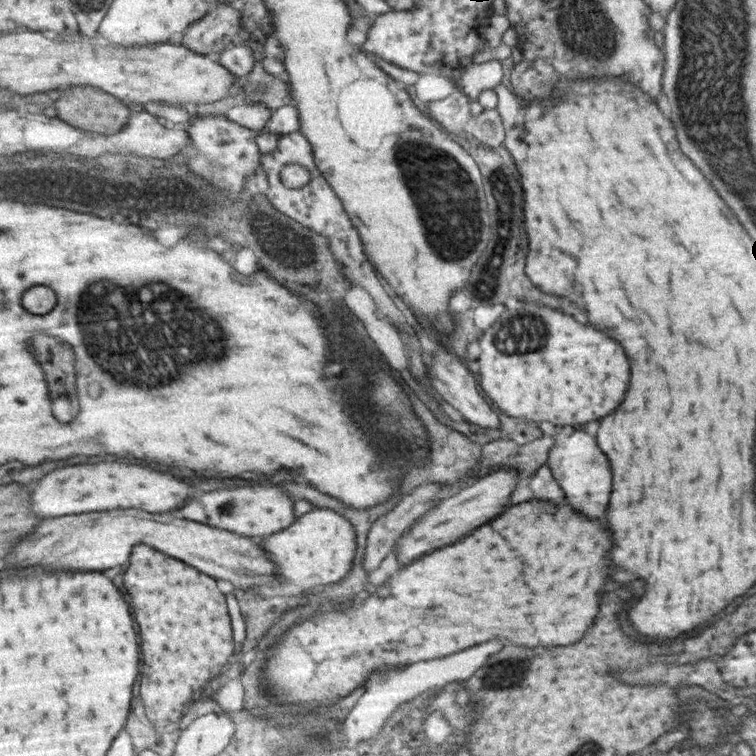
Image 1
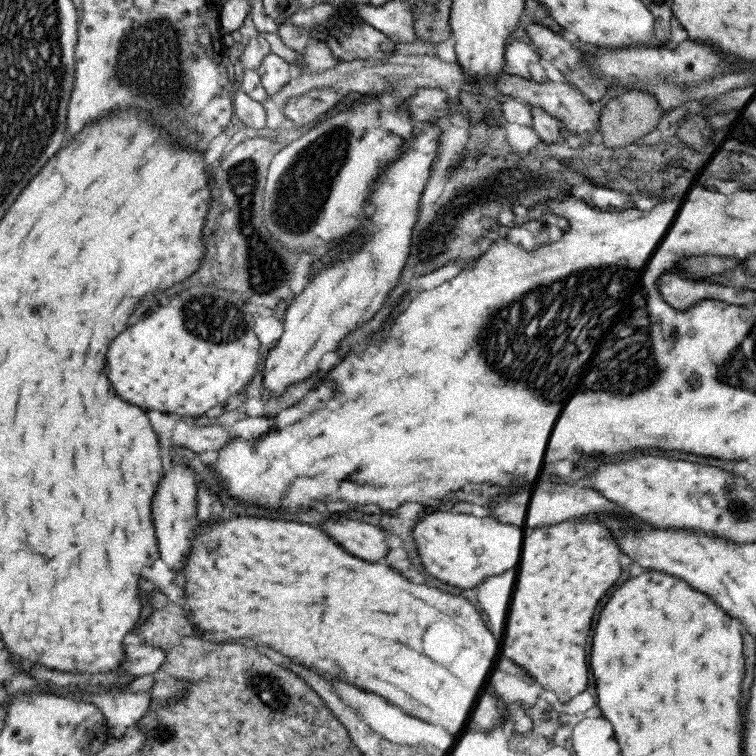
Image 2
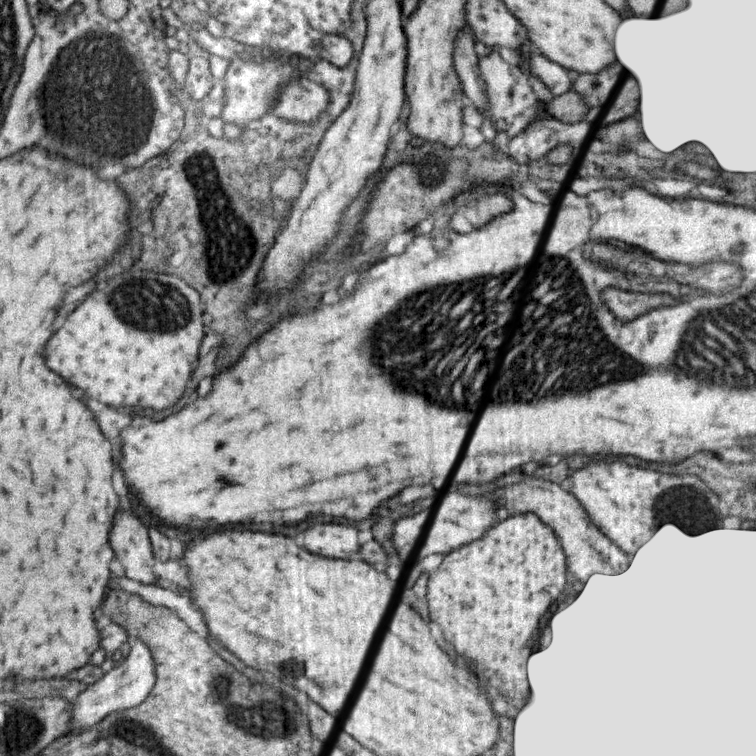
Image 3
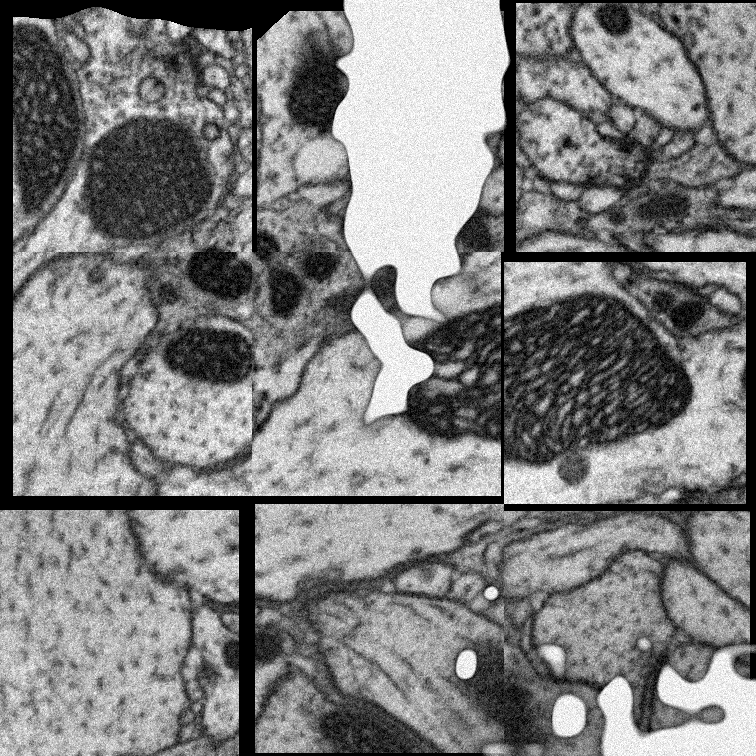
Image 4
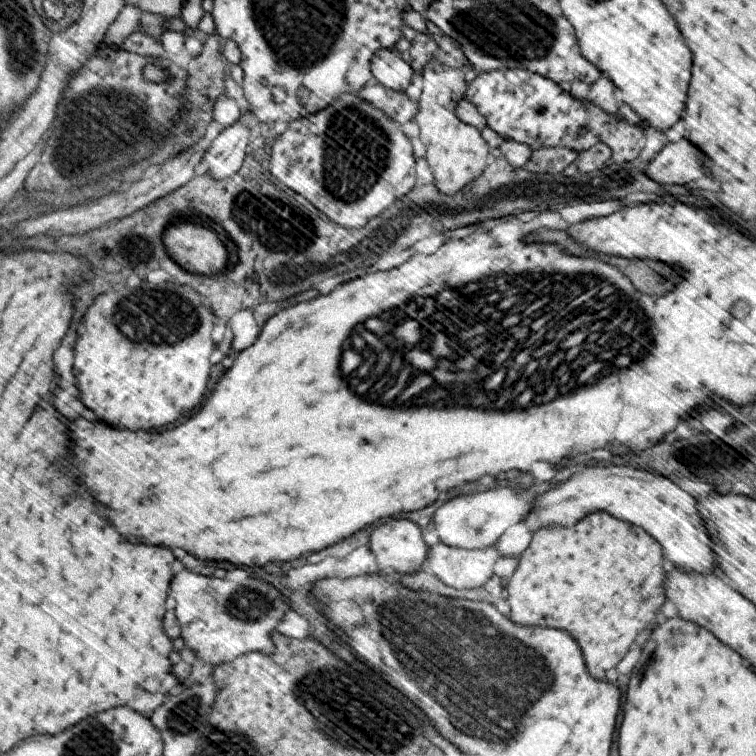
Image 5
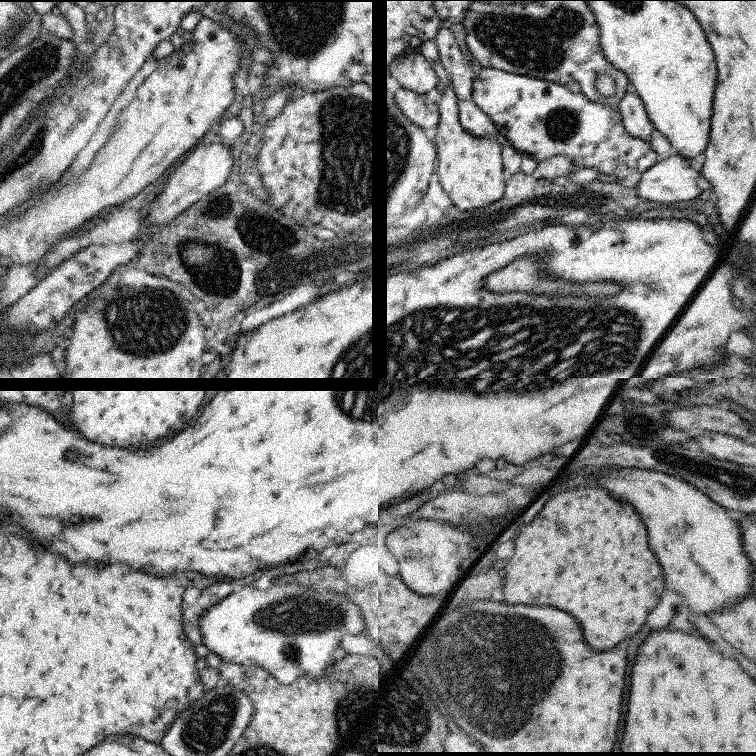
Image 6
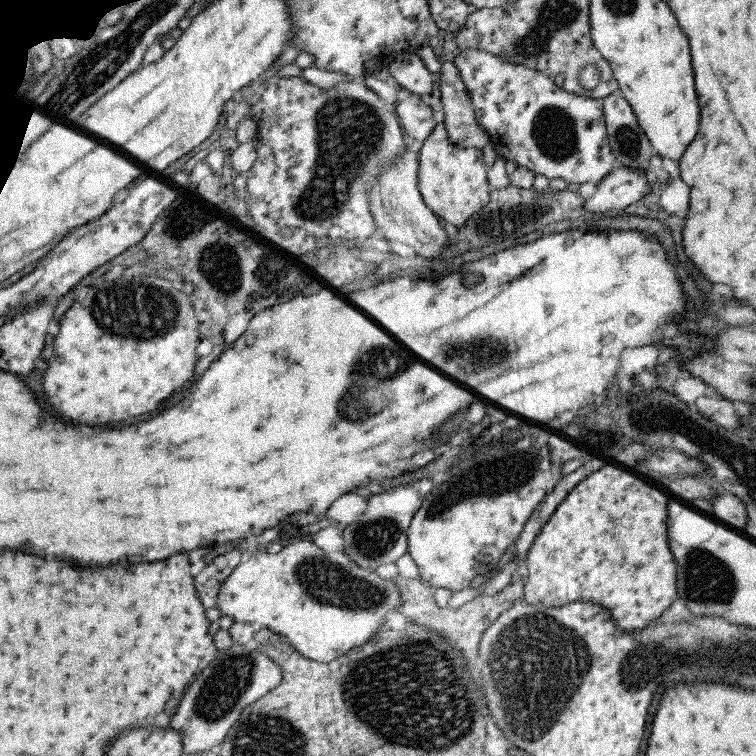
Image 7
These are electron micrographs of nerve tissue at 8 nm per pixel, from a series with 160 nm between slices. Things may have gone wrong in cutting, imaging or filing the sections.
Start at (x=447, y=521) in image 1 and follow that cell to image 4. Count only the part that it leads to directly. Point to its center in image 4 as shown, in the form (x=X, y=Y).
(x=430, y=579)

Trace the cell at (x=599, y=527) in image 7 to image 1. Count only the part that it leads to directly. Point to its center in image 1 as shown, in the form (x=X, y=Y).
(x=187, y=635)

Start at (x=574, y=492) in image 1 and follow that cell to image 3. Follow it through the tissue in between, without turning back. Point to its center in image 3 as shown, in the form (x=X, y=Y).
(x=128, y=540)

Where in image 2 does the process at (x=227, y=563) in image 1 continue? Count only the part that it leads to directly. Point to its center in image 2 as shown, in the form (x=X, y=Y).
(x=746, y=580)

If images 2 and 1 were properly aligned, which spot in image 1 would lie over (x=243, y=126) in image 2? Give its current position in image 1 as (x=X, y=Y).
(x=495, y=131)

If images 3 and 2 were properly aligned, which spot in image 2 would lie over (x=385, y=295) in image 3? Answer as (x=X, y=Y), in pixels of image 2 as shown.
(x=441, y=300)

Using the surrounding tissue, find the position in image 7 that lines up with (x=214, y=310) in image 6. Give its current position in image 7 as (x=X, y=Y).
(x=223, y=295)

